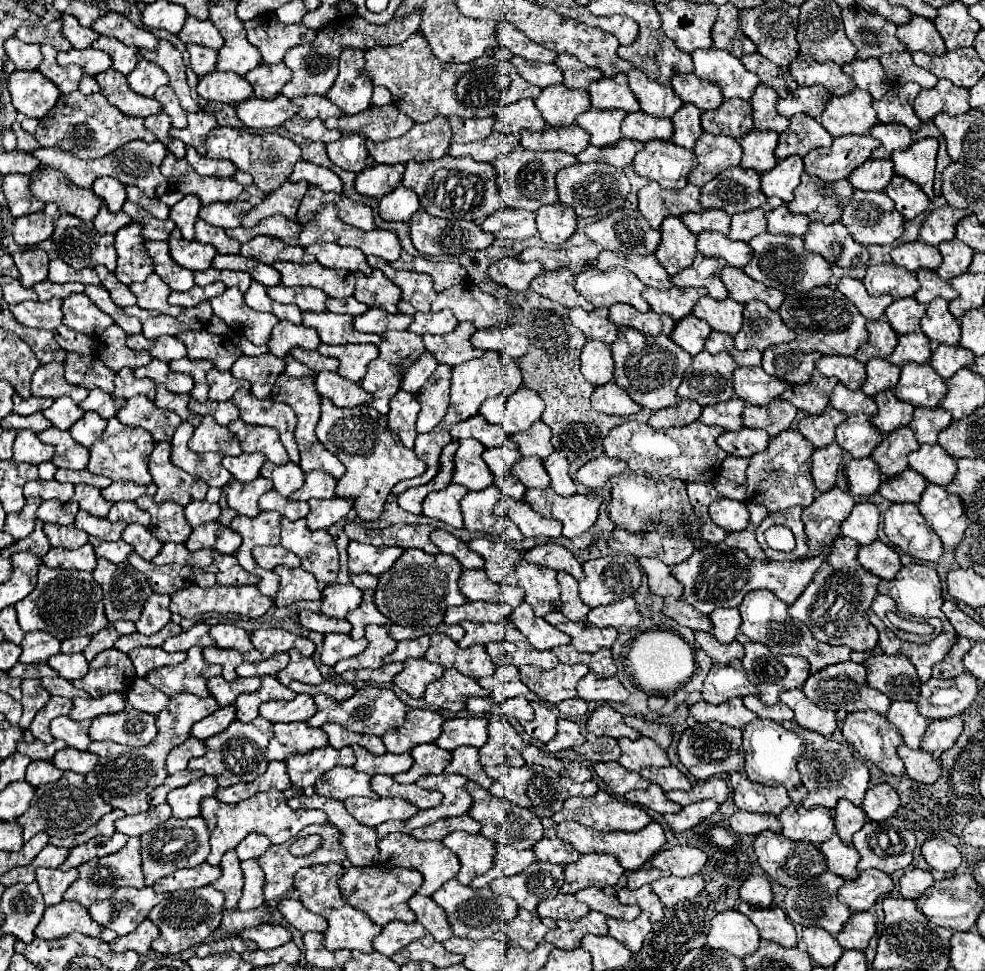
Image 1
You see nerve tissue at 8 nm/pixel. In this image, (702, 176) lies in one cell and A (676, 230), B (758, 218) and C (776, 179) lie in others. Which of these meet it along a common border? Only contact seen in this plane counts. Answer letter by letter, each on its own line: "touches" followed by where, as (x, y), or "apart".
A: apart
B: apart
C: apart

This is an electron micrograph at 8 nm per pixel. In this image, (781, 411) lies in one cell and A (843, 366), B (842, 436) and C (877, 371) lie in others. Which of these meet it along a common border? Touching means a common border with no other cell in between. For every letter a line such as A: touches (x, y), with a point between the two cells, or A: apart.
A: apart
B: apart
C: apart

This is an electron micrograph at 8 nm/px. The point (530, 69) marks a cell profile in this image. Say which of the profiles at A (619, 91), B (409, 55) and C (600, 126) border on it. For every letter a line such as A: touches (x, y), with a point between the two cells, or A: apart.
A: apart
B: touches (521, 76)
C: apart

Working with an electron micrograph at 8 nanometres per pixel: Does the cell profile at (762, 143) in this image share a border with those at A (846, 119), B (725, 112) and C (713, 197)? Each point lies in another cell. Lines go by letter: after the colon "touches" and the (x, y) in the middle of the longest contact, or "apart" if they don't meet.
A: apart
B: touches (747, 133)
C: touches (750, 168)

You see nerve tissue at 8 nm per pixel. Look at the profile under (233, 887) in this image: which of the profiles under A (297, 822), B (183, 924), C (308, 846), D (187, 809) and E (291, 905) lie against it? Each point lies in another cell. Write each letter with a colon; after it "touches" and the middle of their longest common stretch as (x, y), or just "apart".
A: touches (223, 854)
B: touches (222, 893)
C: apart
D: apart
E: apart

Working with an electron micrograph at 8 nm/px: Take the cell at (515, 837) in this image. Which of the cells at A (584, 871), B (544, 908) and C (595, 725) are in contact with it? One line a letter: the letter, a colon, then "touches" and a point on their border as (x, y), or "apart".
A: apart
B: apart
C: apart

